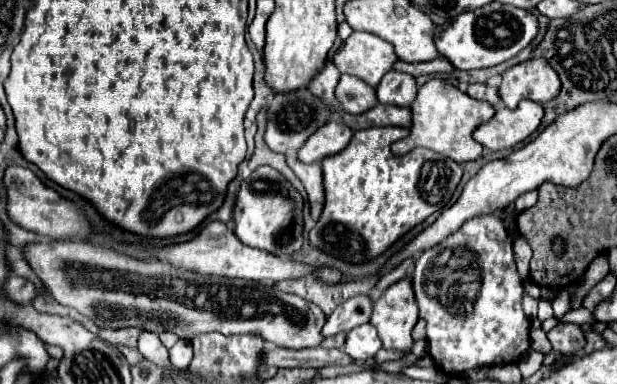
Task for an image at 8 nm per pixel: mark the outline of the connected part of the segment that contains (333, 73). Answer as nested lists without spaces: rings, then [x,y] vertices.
[[[325,60],[325,66],[313,76],[313,82],[309,82],[309,90],[313,90],[315,96],[323,98],[327,104],[331,102],[331,106],[335,108],[335,112],[341,112],[341,106],[337,104],[333,90],[339,82],[339,70],[335,68],[335,64],[331,60]]]

